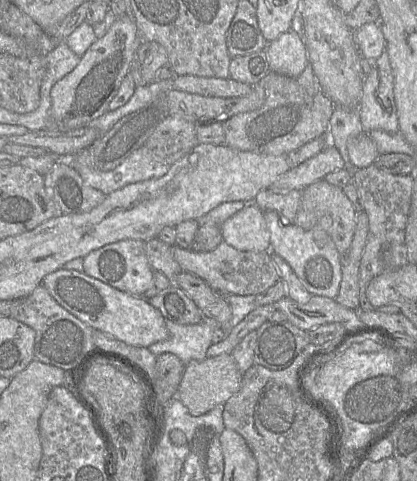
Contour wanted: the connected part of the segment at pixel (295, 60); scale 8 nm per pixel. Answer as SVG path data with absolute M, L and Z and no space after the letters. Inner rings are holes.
M289 30L269 42L266 54L270 71L297 78L309 63L301 33Z

